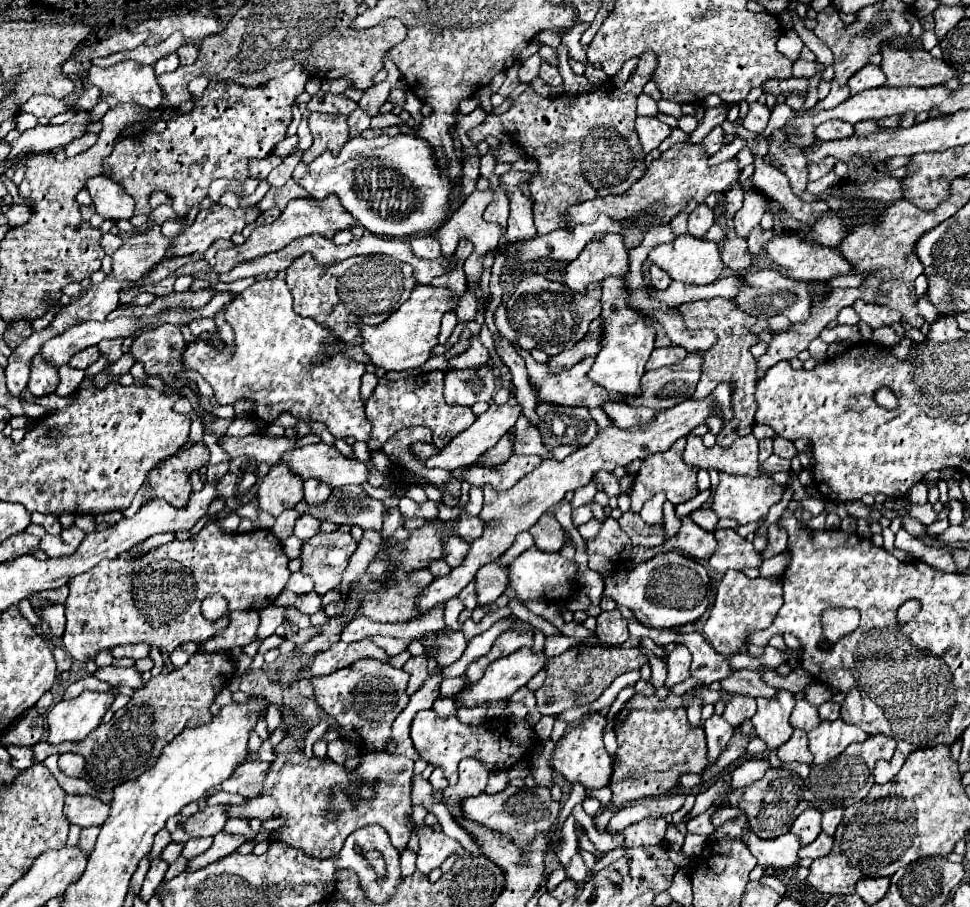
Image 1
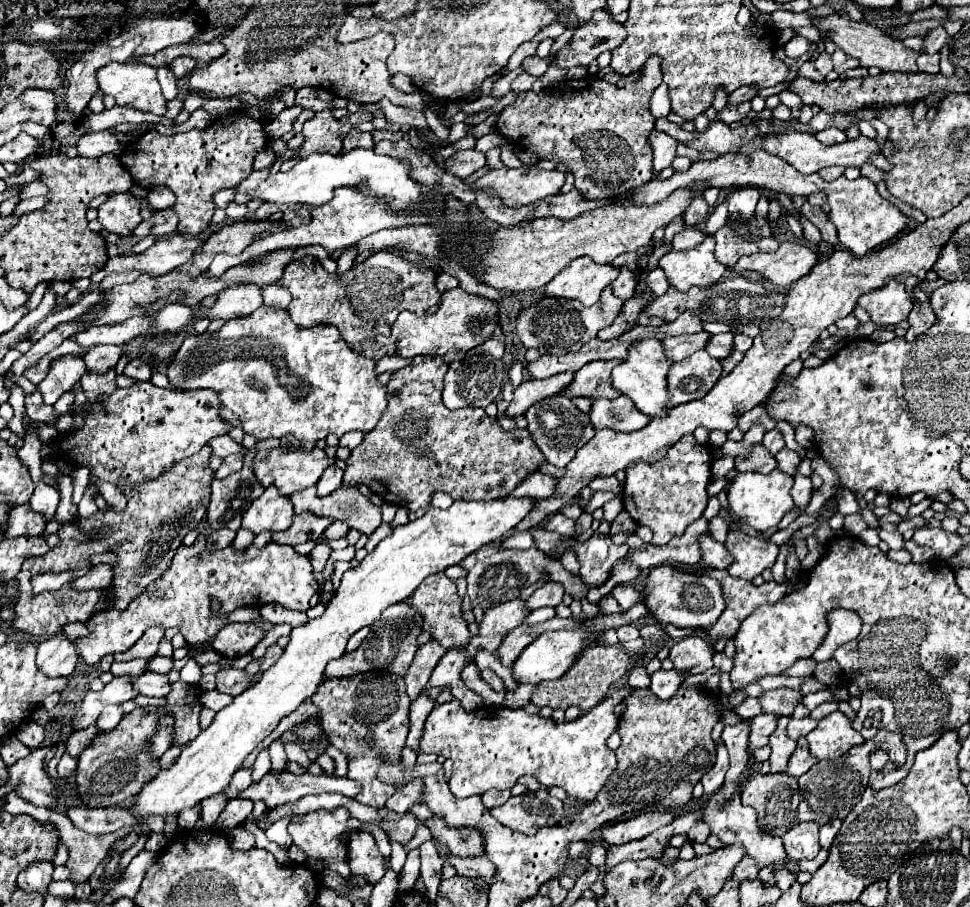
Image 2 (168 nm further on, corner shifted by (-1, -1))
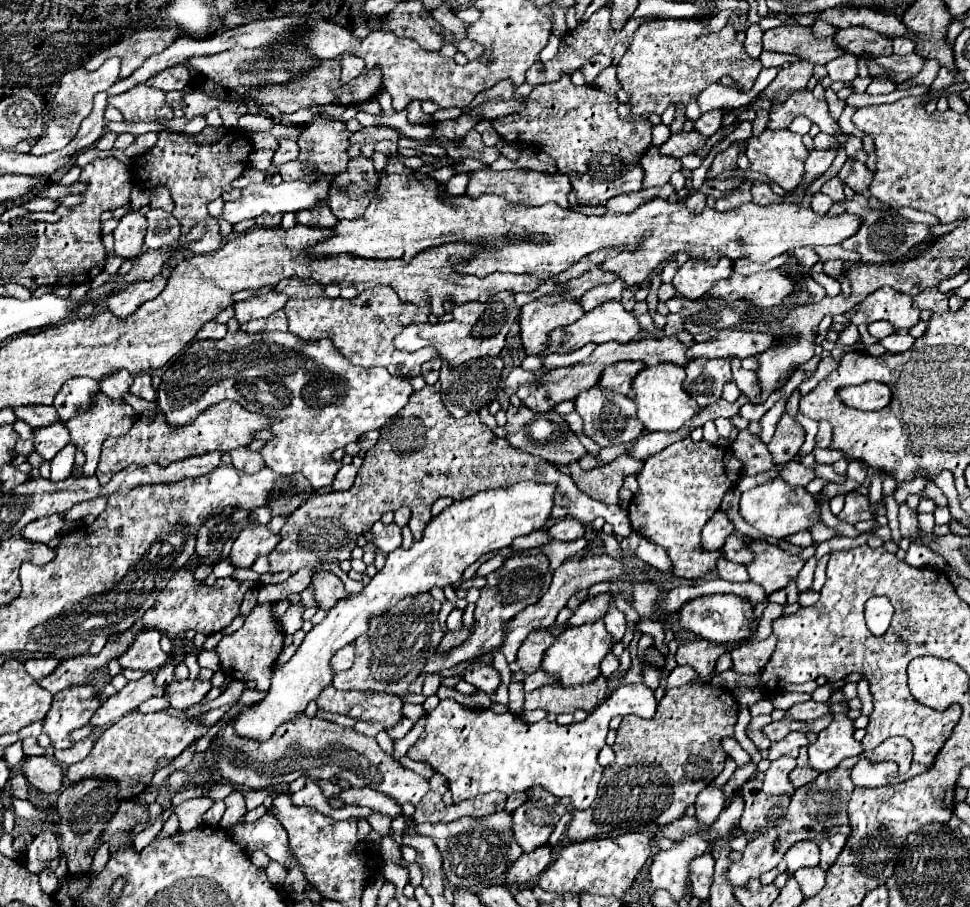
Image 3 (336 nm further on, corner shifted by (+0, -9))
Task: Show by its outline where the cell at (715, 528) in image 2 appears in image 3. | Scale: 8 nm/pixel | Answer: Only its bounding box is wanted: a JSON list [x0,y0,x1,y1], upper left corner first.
[722,534,752,564]

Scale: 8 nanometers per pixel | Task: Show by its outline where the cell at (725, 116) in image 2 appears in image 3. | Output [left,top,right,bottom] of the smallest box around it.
[694,110,724,136]

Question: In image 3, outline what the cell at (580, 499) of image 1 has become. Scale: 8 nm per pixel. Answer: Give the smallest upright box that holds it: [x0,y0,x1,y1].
[548,516,584,540]

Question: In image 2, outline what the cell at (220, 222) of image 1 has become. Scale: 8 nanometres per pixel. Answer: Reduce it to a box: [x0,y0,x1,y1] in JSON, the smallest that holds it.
[105,234,203,276]

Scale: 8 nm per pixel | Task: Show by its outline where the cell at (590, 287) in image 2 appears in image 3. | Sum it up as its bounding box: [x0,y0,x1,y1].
[520,298,584,354]

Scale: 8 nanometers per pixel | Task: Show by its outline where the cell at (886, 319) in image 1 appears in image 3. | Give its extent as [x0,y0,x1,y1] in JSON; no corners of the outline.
[850,286,920,328]

